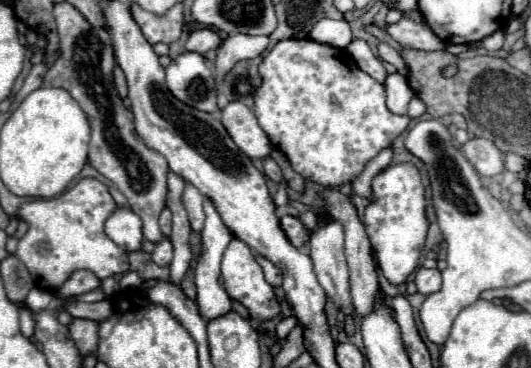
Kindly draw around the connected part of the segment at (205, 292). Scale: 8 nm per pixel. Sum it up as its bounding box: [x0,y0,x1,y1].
[194,198,234,320]

